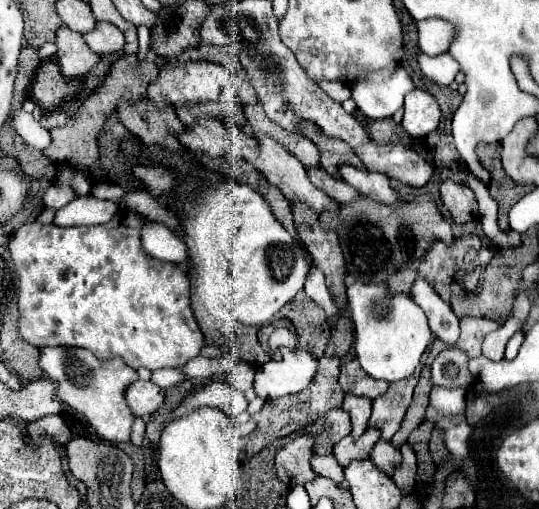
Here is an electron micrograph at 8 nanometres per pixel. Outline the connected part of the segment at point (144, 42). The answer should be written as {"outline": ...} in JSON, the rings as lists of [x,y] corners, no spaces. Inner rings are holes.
{"outline":[[[141,25],[137,27],[138,41],[139,41],[139,52],[138,59],[140,62],[145,61],[150,51],[150,31]]]}

